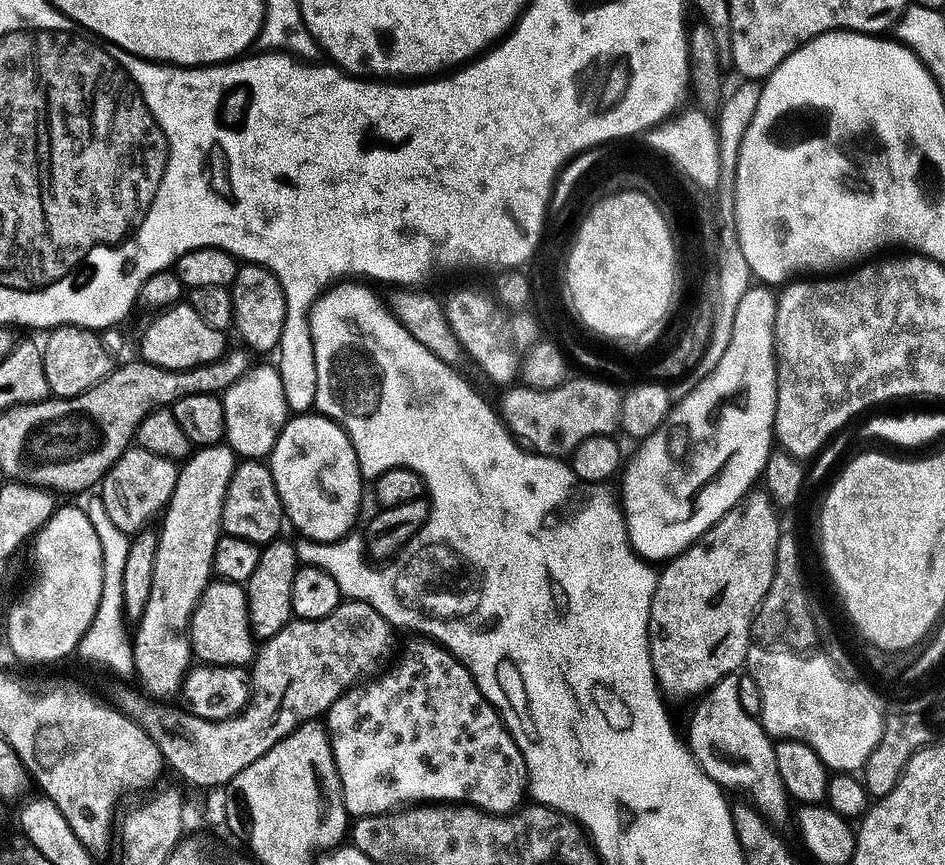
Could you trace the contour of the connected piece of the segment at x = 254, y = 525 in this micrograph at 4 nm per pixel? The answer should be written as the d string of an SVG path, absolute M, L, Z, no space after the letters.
M258 460L237 463L230 490L226 494L222 522L227 535L257 546L267 546L281 539L283 532L280 531L286 528L284 503L278 494L278 486L274 486L274 474L267 463Z

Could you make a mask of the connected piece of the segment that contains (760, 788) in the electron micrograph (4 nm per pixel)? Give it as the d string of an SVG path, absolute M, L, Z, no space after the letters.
M739 675L728 676L718 686L704 693L688 724L686 747L700 769L721 788L732 792L745 792L747 799L772 825L789 823L790 797L778 774L776 744L769 729L757 717L746 714L739 697Z

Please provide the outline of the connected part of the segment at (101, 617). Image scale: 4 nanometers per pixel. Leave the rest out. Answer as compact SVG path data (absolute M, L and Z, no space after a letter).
M94 498L89 504L86 504L86 511L90 522L94 522L94 530L102 542L103 586L98 613L95 615L90 630L85 634L84 641L81 642L78 652L81 657L84 655L86 659L93 660L100 667L110 670L122 678L126 676L132 678L136 676L136 655L129 637L128 640L124 637L126 619L123 598L124 574L126 574L127 559L130 557L132 548L130 536L114 526L113 519L106 514L100 498Z

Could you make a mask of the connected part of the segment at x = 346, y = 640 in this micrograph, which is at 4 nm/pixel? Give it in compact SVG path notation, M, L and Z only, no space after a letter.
M341 603L339 610L325 620L293 619L259 649L250 668L252 701L248 709L233 720L204 724L202 734L226 740L236 756L262 758L262 754L270 754L278 742L303 724L327 717L334 702L350 689L375 677L396 648L395 635L386 618L368 604Z

